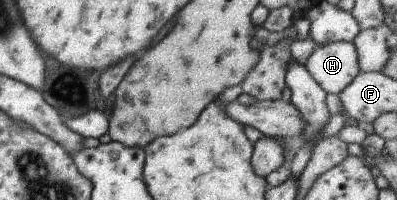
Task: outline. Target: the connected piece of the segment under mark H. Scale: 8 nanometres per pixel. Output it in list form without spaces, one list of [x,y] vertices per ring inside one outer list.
[[[346,41],[316,46],[304,65],[325,93],[340,93],[359,72],[356,49]]]

